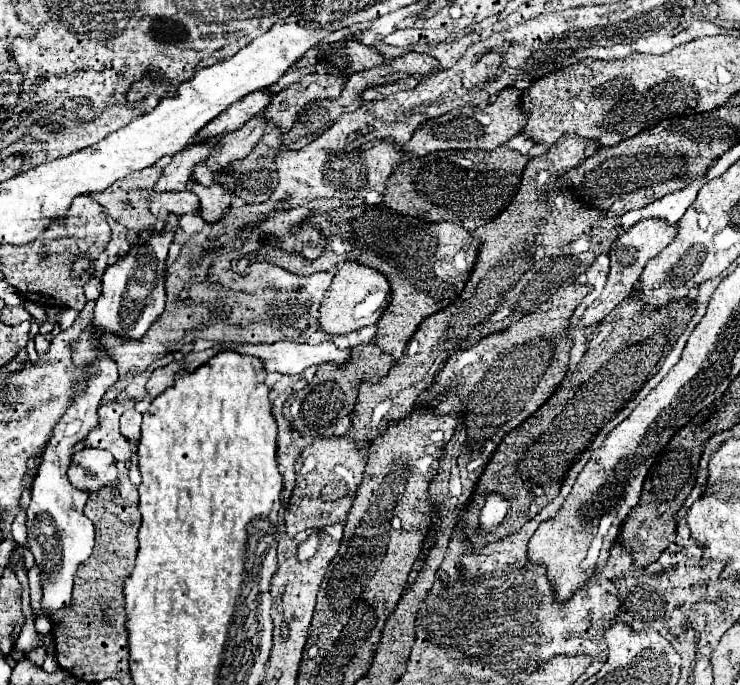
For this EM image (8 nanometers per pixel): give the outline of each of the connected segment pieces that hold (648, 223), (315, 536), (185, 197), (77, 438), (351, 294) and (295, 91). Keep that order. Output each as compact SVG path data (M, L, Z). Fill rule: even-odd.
M645 218L641 222L637 222L631 230L627 230L625 234L621 234L611 250L609 250L609 258L611 258L611 272L609 272L609 278L607 278L607 284L599 296L599 300L595 300L581 316L581 326L583 328L591 328L595 324L599 324L615 306L617 302L625 300L625 296L631 292L631 288L637 286L639 282L639 274L643 272L645 264L657 256L675 236L675 226L667 226L663 220L653 220L653 218Z
M311 530L309 536L307 536L307 538L299 544L299 548L297 548L297 560L301 560L301 562L309 560L309 558L317 552L319 544L321 544L321 534L319 534L319 530Z
M143 190L143 192L147 192L149 210L157 220L165 220L169 212L175 212L177 216L181 216L181 214L197 214L199 210L199 200L189 190L179 190L179 192Z
M89 330L73 344L73 362L79 368L91 364L91 378L87 384L85 394L75 398L75 404L63 414L59 424L55 426L53 438L43 450L39 470L35 474L31 486L31 504L27 508L27 544L31 554L35 556L35 564L41 570L41 610L43 616L51 616L51 612L71 606L71 590L73 590L73 576L81 562L91 556L93 550L93 522L83 514L83 506L87 502L87 494L73 488L67 480L67 468L71 462L71 450L77 442L81 442L95 426L97 426L97 406L103 398L105 390L117 380L115 362L109 356L99 356L95 352L95 344L89 342ZM45 520L51 520L53 526L49 528Z
M345 262L333 276L333 284L329 286L329 290L321 302L319 326L325 334L331 334L331 336L349 334L363 326L371 326L379 320L381 312L387 308L389 294L391 294L389 282L381 272L377 272L369 266L363 266L363 264Z
M307 74L289 88L281 90L259 116L267 116L267 120L271 120L271 126L283 128L283 132L287 132L287 128L295 124L299 110L319 98L337 98L345 86L345 80L347 78L331 74Z

